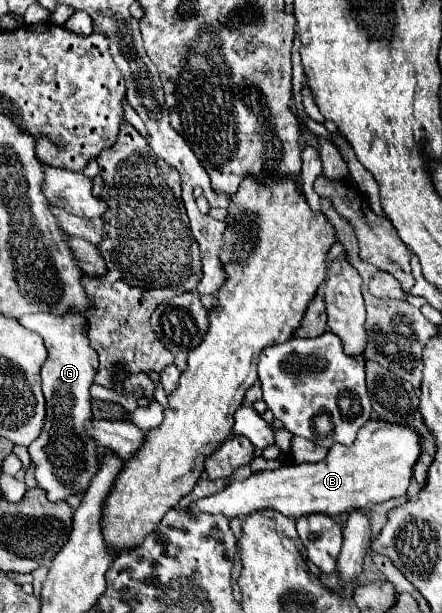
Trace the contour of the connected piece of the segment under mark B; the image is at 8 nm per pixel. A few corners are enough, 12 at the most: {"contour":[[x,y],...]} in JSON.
{"contour":[[369,421],[321,463],[231,481],[187,511],[335,517],[405,495],[415,429]]}

